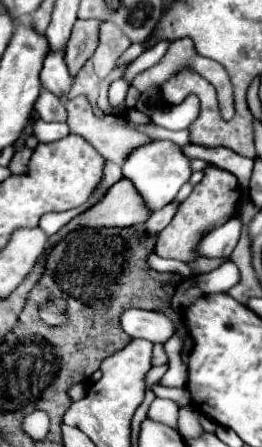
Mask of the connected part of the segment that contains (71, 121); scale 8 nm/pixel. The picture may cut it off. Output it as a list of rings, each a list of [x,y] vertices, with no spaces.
[[[75,97],[75,99],[69,99],[65,101],[65,109],[69,113],[69,119],[67,119],[67,125],[71,129],[73,135],[83,135],[83,139],[87,139],[101,155],[119,166],[123,165],[123,161],[127,158],[127,155],[137,149],[139,145],[145,145],[149,143],[151,139],[143,133],[137,133],[125,125],[117,125],[117,119],[115,117],[95,117],[93,111],[91,111],[91,105],[85,97]]]

